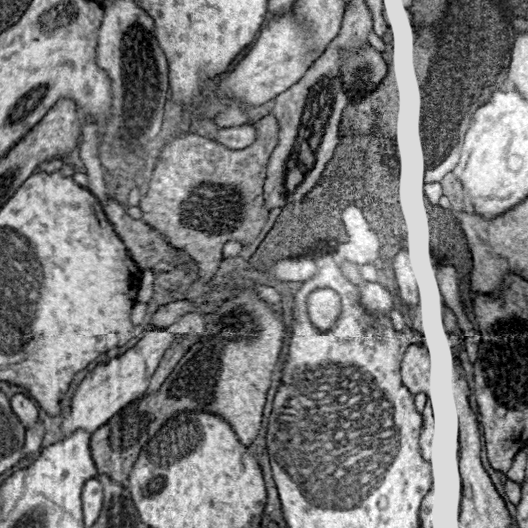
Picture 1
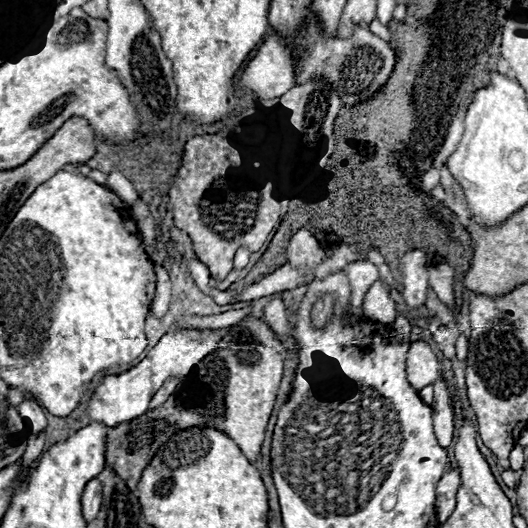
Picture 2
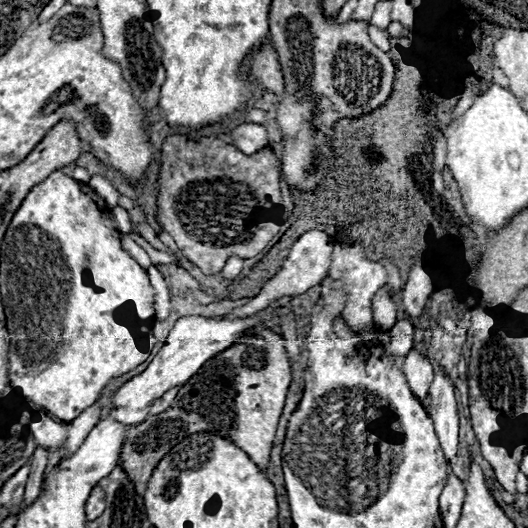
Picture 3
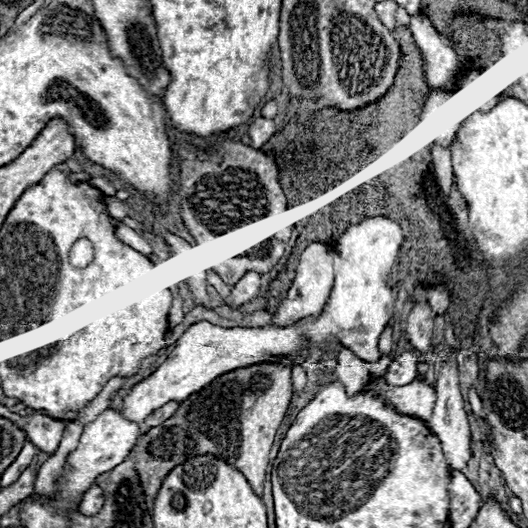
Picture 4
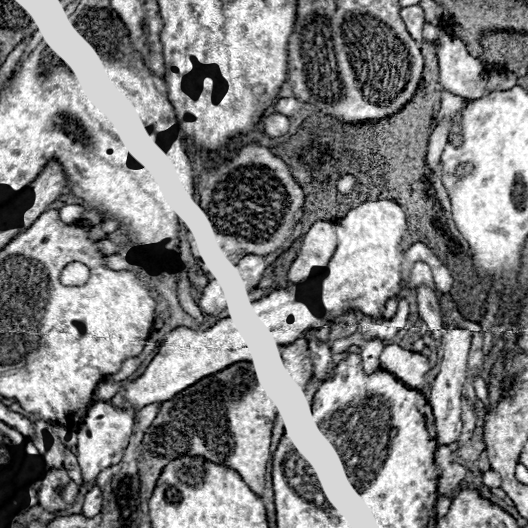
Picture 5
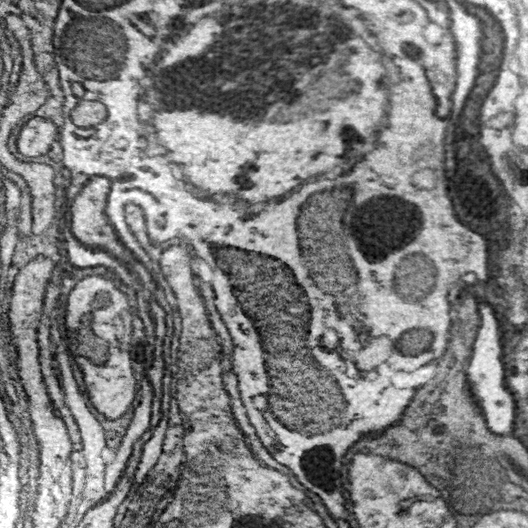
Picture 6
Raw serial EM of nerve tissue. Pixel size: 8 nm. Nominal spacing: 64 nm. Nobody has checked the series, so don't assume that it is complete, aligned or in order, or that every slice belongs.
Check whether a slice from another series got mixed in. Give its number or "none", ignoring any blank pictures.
6

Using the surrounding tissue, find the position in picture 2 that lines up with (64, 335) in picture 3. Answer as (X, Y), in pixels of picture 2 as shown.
(52, 332)

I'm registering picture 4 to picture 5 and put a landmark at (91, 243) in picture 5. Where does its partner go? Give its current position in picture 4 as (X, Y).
(96, 218)

